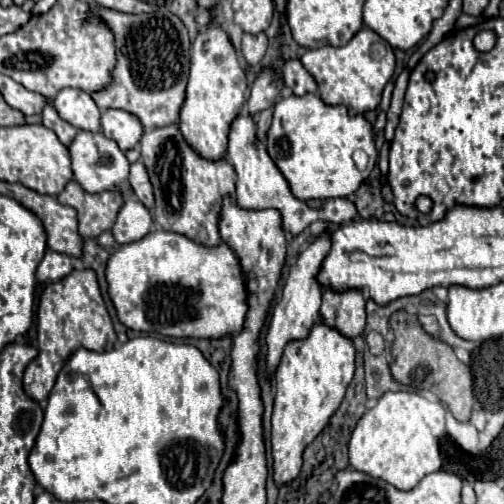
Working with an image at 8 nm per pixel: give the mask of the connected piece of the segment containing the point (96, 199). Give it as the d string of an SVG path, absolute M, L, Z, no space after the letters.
M74 180L68 182L56 198L60 204L76 210L78 234L82 238L98 238L104 230L110 230L124 202L122 194L118 192L90 194Z

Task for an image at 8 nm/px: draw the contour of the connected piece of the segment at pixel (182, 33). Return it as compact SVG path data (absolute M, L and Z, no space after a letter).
M98 8L96 14L114 34L116 44L116 66L110 86L92 92L98 108L120 108L136 114L148 130L176 124L190 70L190 40L182 20L164 8L150 14L124 14Z

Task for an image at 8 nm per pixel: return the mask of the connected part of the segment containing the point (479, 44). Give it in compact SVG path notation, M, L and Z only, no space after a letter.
M481 31L476 34L473 44L479 52L489 52L495 46L496 35L491 33L489 36L489 39L486 39L486 33Z

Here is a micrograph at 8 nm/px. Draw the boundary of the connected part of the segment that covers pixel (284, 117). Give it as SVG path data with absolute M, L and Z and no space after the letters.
M318 94L276 102L266 148L298 200L350 196L368 179L378 158L372 124L364 116L350 118L344 106L324 104Z

